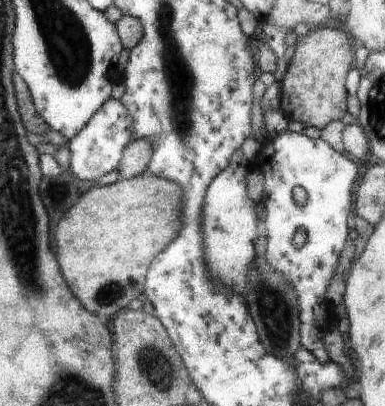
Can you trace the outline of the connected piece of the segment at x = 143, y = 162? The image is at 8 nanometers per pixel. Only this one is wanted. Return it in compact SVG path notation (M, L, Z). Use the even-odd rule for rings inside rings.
M138 139L129 143L124 159L116 170L119 179L131 179L149 172L149 163L153 159L153 143L149 139Z

